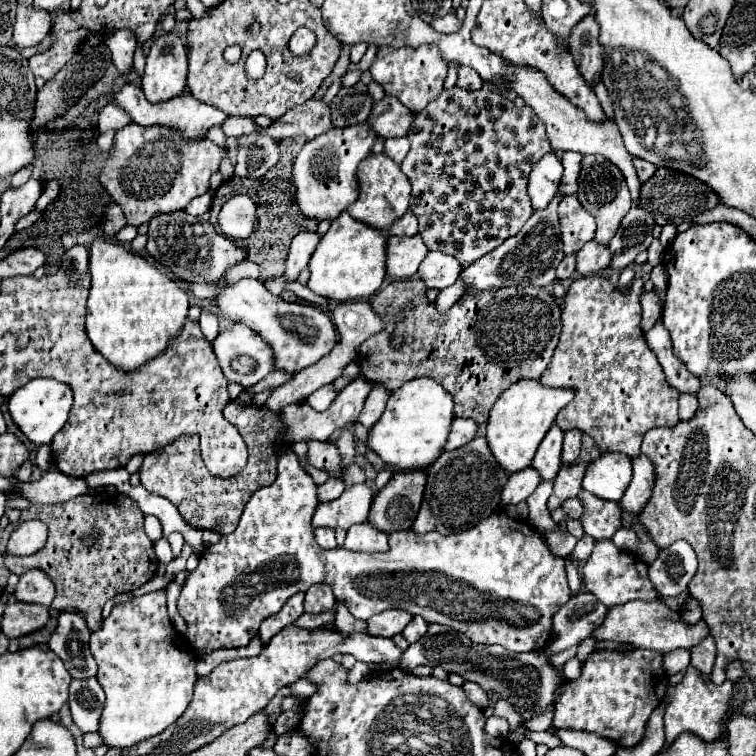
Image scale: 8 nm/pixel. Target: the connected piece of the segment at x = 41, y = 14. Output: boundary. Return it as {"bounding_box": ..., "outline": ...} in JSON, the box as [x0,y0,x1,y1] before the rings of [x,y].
{"bounding_box":[14,4,52,48],"outline":[[[18,4],[18,16],[14,24],[14,46],[28,48],[36,46],[52,28],[52,16],[46,10]]]}

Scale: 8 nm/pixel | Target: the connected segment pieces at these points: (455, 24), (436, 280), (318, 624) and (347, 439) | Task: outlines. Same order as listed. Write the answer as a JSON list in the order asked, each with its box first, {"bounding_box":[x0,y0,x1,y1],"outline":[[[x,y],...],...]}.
[{"bounding_box":[430,12,462,34],"outline":[[[450,12],[450,14],[446,14],[442,18],[436,18],[434,22],[430,22],[430,26],[434,30],[438,30],[440,34],[452,34],[452,32],[456,32],[456,30],[462,28],[462,22],[456,18],[454,12]]]},{"bounding_box":[418,252,462,290],"outline":[[[428,252],[428,256],[422,260],[418,274],[424,280],[426,286],[434,290],[442,290],[452,286],[462,272],[460,262],[454,256],[442,254],[442,252]]]},{"bounding_box":[296,606,336,628],"outline":[[[336,606],[326,614],[302,614],[296,620],[296,624],[302,628],[322,628],[326,626],[326,622],[334,622],[334,618],[336,618]]]},{"bounding_box":[338,430,356,466],"outline":[[[342,430],[338,436],[338,450],[342,454],[342,460],[350,466],[356,458],[356,446],[353,434],[348,430]]]}]

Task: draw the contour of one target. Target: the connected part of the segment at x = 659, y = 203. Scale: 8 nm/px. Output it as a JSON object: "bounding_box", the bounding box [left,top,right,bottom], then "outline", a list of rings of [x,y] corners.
{"bounding_box":[638,168,720,226],"outline":[[[658,168],[656,174],[648,182],[642,184],[642,196],[638,202],[638,206],[646,208],[650,214],[654,214],[654,218],[660,226],[664,226],[664,224],[678,226],[704,210],[712,210],[718,204],[720,204],[720,198],[706,184],[702,184],[700,180],[690,178],[682,172],[674,172],[670,168]]]}

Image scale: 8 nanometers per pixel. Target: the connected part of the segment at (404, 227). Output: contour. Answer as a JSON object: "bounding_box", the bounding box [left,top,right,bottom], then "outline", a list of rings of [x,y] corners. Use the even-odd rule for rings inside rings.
{"bounding_box":[386,210,418,236],"outline":[[[408,210],[402,220],[394,222],[388,230],[386,230],[390,236],[414,236],[418,234],[418,220],[414,218],[414,214]]]}

